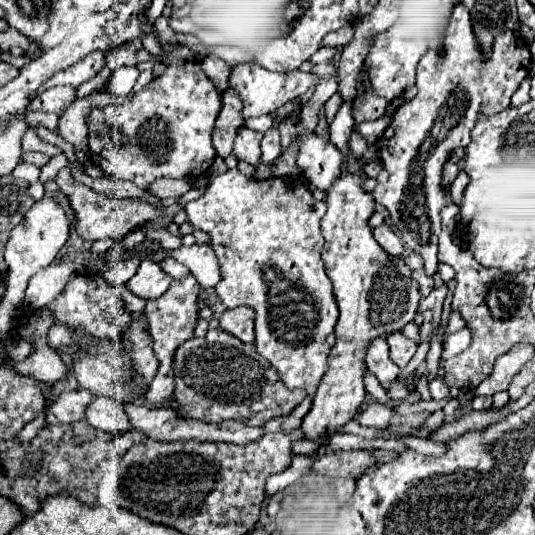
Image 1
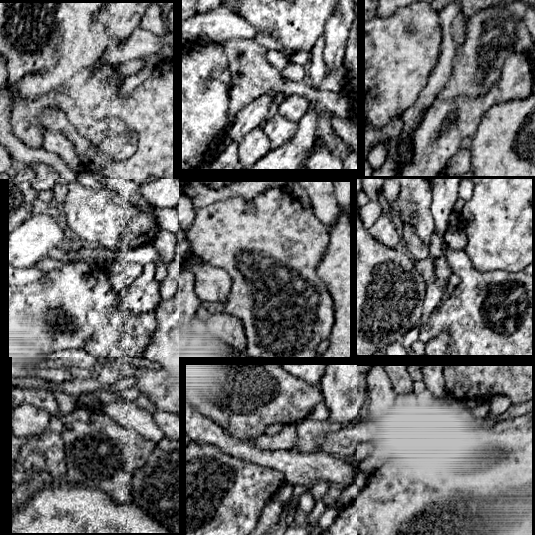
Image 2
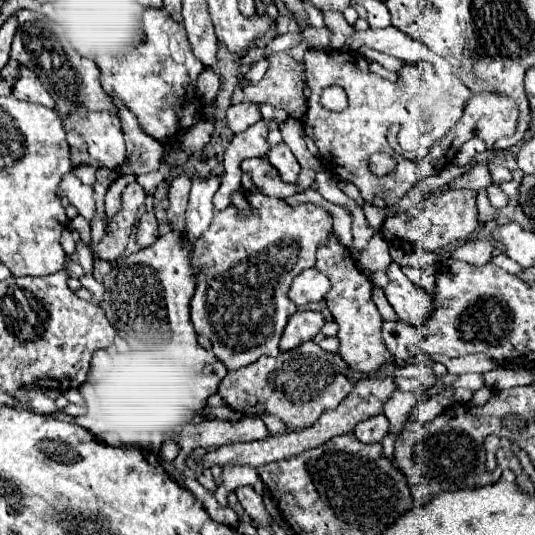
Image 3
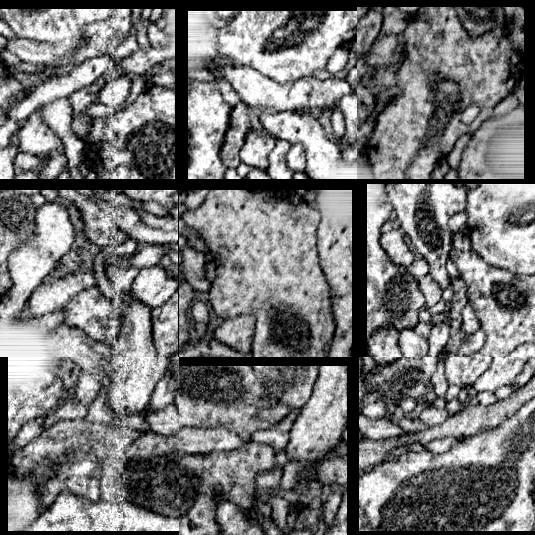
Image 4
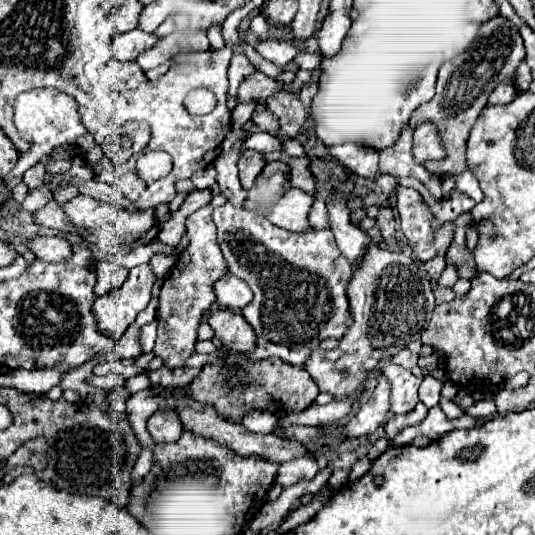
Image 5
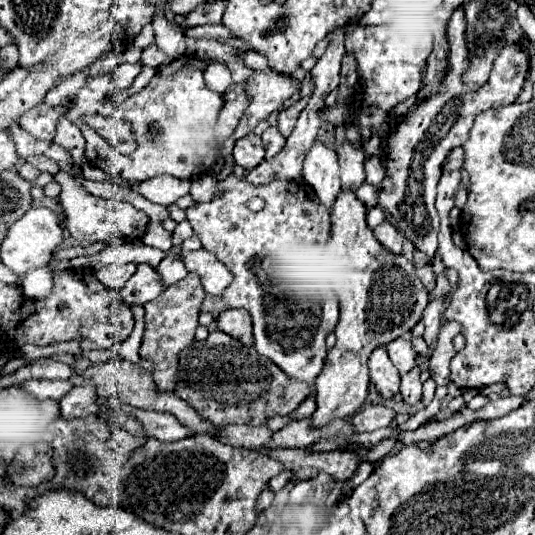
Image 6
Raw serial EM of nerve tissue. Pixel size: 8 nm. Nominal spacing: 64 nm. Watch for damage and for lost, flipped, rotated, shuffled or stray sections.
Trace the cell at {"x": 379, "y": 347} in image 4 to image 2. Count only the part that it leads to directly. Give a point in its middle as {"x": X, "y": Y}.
{"x": 381, "y": 391}

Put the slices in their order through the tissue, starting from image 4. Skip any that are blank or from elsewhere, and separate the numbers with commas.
4, 1, 6, 2, 3, 5

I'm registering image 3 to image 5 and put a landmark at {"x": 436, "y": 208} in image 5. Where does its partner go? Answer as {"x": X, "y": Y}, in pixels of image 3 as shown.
{"x": 98, "y": 208}

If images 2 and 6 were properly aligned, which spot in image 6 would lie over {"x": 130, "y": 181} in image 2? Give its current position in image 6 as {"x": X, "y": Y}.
{"x": 121, "y": 181}

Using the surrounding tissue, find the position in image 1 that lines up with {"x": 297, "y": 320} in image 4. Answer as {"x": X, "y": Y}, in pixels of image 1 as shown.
{"x": 302, "y": 309}

